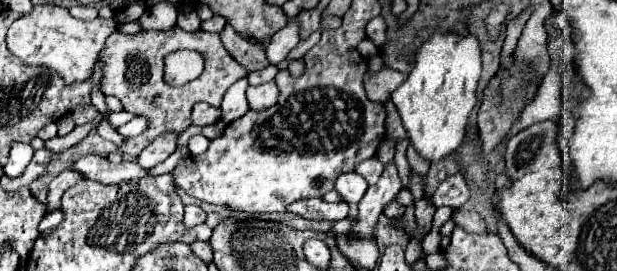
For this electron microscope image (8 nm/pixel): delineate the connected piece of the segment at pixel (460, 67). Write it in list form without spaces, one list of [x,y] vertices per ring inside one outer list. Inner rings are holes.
[[[434,34],[426,44],[420,46],[416,54],[416,64],[408,76],[408,80],[392,92],[392,102],[398,108],[398,114],[402,118],[402,126],[408,134],[408,140],[416,148],[416,152],[430,164],[442,162],[448,158],[452,152],[460,148],[460,144],[466,138],[466,128],[468,128],[468,118],[472,108],[476,106],[476,86],[482,70],[482,60],[480,60],[480,46],[474,36],[464,36],[458,38],[454,34]]]

